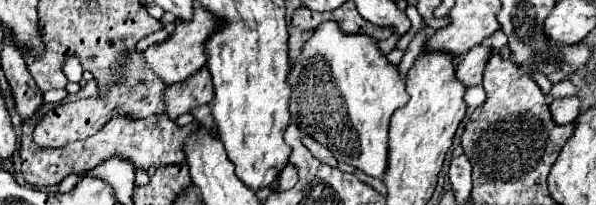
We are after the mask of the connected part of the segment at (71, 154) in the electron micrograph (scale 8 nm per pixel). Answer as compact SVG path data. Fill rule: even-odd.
M43 104L39 108L39 112L35 112L31 118L23 120L23 136L21 136L21 150L19 150L21 160L23 160L23 166L21 166L23 178L27 184L37 186L37 188L57 186L69 174L85 176L89 170L93 170L95 166L99 166L101 162L105 162L111 156L125 158L141 168L183 164L185 156L183 156L181 144L193 130L199 128L197 122L193 122L189 126L177 126L169 116L149 116L143 120L131 120L125 116L117 116L117 118L111 118L97 134L93 134L85 140L79 140L79 142L71 142L63 148L43 148L43 156L41 156L41 148L33 142L33 128L37 124L37 118L41 118L41 110L43 112L49 110L49 104ZM151 128L155 128L155 132L151 132Z

